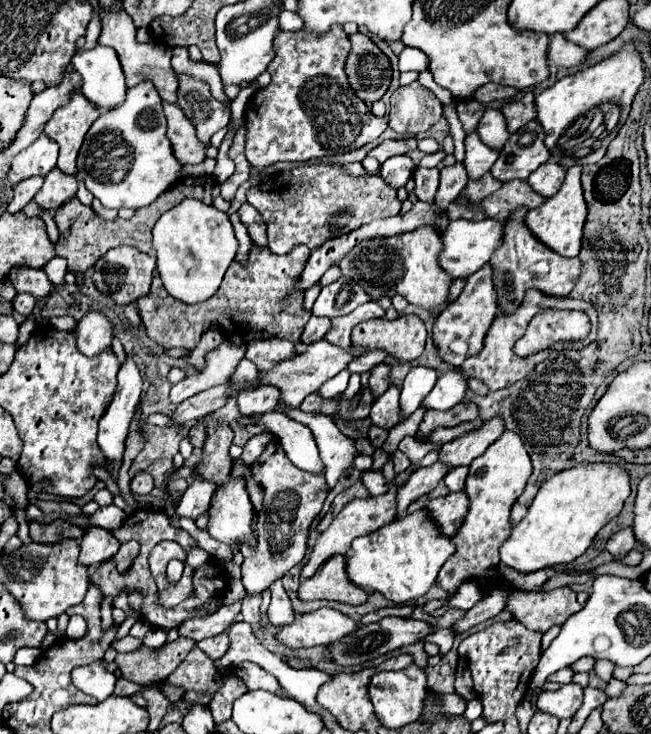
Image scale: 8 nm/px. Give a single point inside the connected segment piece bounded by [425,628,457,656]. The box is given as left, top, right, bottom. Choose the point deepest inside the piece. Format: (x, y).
(444, 637)

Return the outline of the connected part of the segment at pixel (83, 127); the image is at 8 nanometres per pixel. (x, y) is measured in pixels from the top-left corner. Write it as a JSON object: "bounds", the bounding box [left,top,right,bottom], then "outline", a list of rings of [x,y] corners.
{"bounds":[45,90,101,174],"outline":[[[73,90],[69,102],[53,112],[49,122],[45,124],[45,134],[59,144],[59,160],[57,168],[65,174],[75,174],[75,158],[83,144],[87,130],[93,120],[101,114],[95,104],[91,104],[81,90]]]}

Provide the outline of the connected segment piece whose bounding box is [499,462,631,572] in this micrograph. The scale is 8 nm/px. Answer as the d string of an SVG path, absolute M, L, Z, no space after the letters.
M581 462L557 472L539 488L527 516L513 528L509 540L499 548L501 562L519 572L573 562L591 546L595 534L621 512L629 494L629 472L613 462Z

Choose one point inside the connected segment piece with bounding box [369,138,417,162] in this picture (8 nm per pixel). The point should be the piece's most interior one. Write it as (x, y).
(387, 148)

